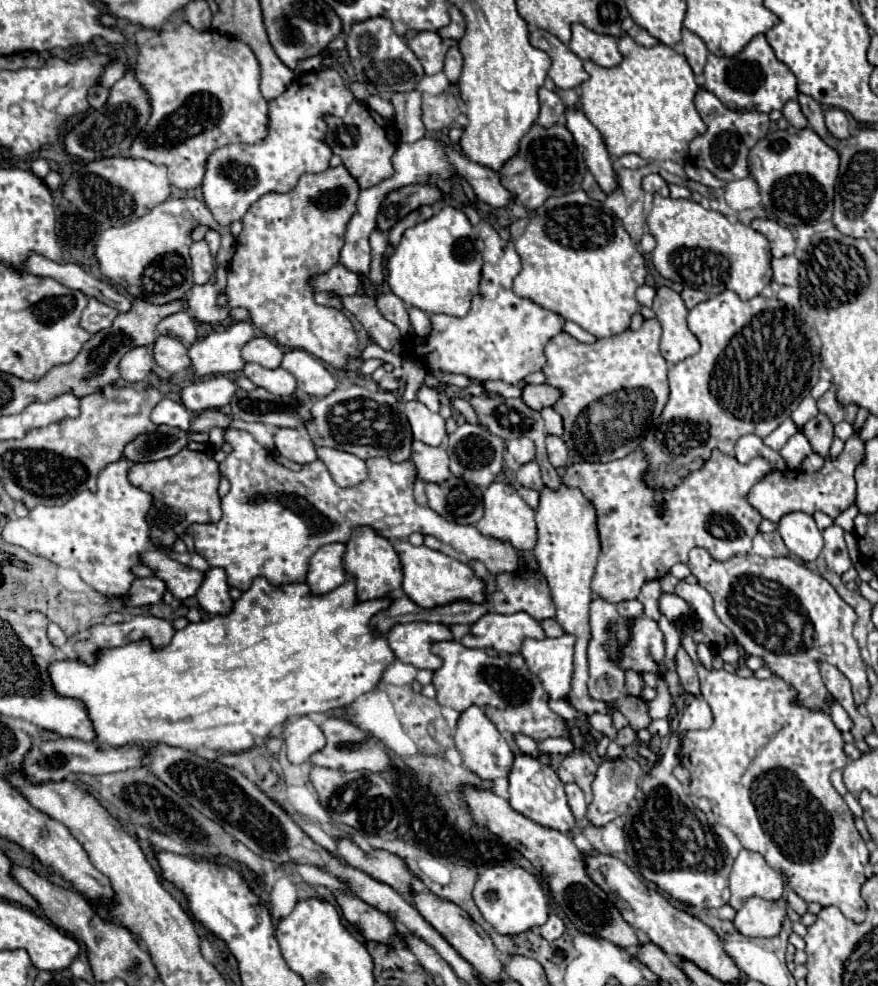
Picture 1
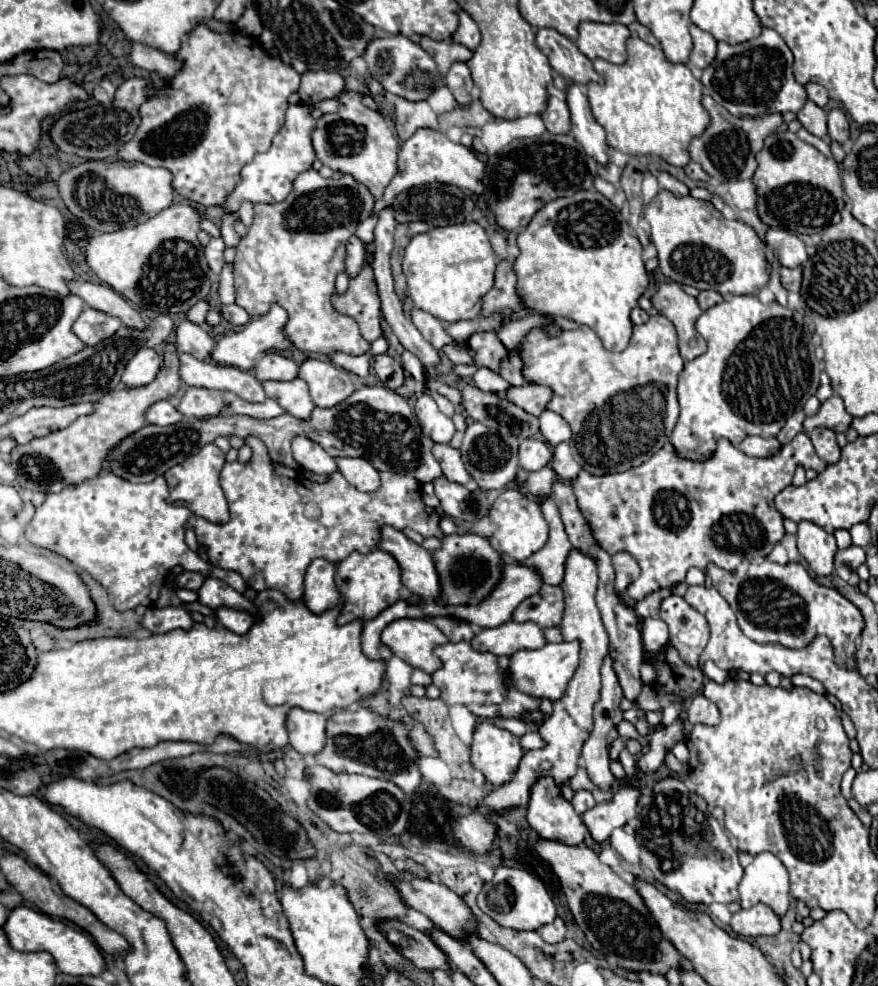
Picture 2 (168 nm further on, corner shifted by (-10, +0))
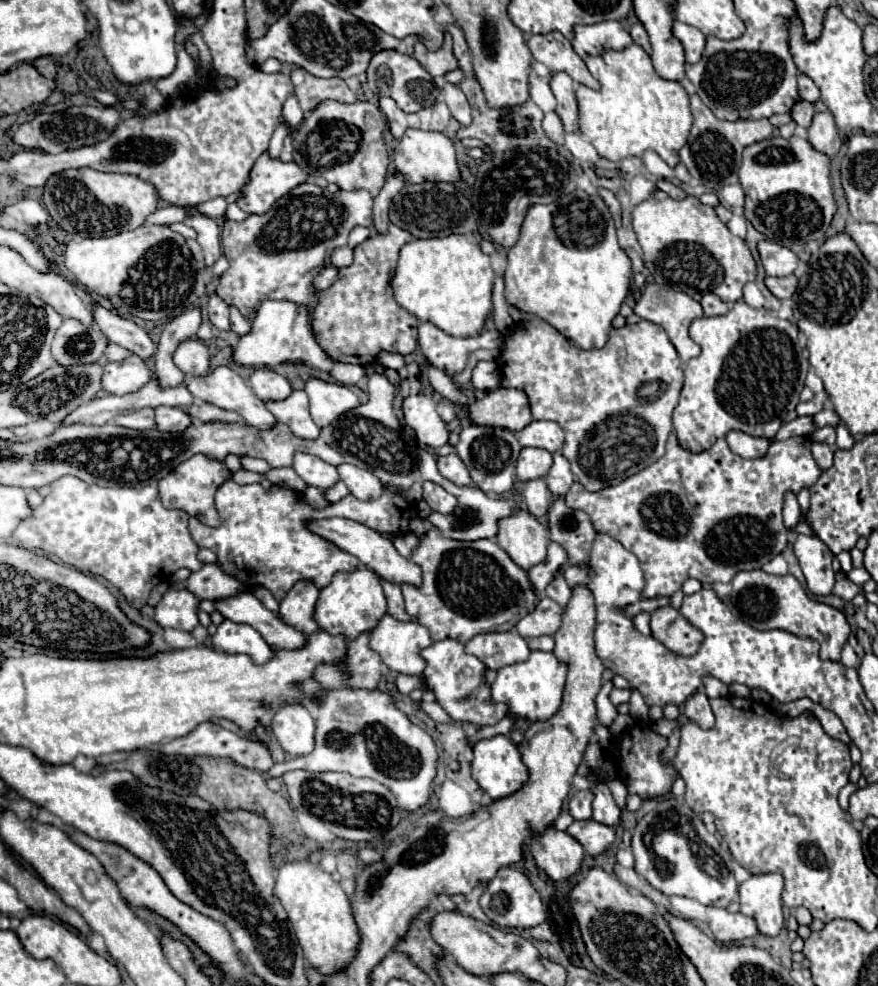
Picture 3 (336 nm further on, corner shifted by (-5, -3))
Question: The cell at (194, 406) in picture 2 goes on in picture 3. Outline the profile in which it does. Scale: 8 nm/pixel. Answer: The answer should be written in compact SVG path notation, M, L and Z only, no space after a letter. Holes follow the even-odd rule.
M157 407L155 423L161 433L181 433L191 425L191 419L179 407Z

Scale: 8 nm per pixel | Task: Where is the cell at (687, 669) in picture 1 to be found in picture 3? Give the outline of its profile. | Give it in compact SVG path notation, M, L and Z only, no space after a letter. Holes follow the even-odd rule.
M661 607L651 613L653 637L677 655L695 655L701 645L701 631L697 631L677 609Z

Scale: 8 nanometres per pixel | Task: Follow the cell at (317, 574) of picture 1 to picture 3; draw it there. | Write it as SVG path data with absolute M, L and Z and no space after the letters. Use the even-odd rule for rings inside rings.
M297 583L279 603L279 619L301 631L301 633L313 633L317 627L317 623L313 621L313 611L315 611L315 603L319 597L319 589L313 587L313 583Z

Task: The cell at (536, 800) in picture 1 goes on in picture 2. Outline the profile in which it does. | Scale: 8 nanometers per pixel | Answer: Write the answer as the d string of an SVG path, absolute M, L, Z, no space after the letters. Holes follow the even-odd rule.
M542 776L536 780L536 784L530 788L530 802L526 808L526 820L530 828L548 840L558 840L564 844L582 844L588 828L582 822L582 818L574 812L572 804L562 796L562 788L554 782L550 776Z

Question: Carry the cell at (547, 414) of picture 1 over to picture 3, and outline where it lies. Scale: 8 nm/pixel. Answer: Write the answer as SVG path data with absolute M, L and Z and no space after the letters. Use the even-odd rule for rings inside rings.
M533 421L523 431L519 431L517 437L523 447L541 447L549 453L559 451L561 443L565 441L565 433L553 421Z

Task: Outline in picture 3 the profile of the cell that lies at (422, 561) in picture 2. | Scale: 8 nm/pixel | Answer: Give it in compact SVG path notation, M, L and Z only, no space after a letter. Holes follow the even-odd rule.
M341 517L317 519L317 521L313 519L313 521L307 523L307 529L311 533L327 539L335 547L339 547L341 551L357 557L367 569L371 569L373 573L377 573L383 579L389 579L391 583L413 583L413 585L421 585L421 569L415 563L411 563L405 557L401 557L397 553L397 549L393 547L393 543L387 537L379 535L377 531L369 529L363 523L357 523L357 521L351 521L351 519L341 519Z

